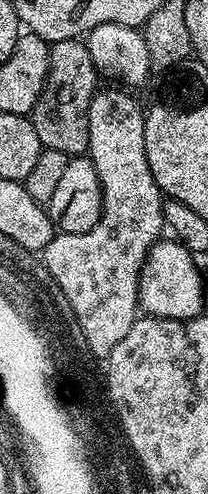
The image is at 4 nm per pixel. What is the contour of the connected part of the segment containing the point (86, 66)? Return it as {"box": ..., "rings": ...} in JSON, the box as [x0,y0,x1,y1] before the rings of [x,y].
{"box":[30,39,98,157],"rings":[[[67,39],[61,43],[51,44],[48,79],[44,83],[40,103],[43,106],[56,107],[56,111],[37,109],[30,116],[40,138],[41,148],[57,151],[69,157],[80,157],[87,152],[90,141],[88,110],[90,101],[98,90],[96,81],[98,81],[96,67],[83,42]]]}

